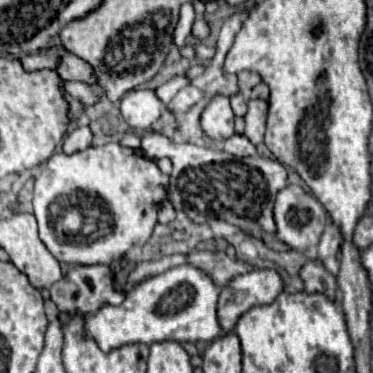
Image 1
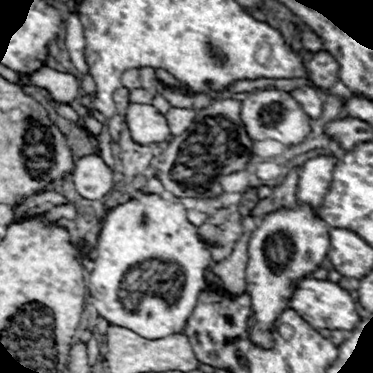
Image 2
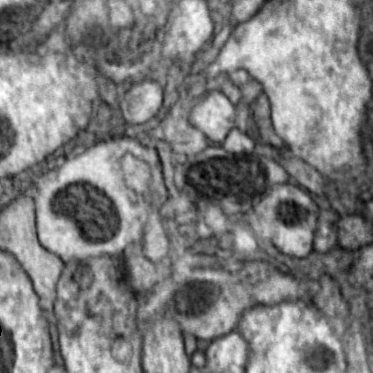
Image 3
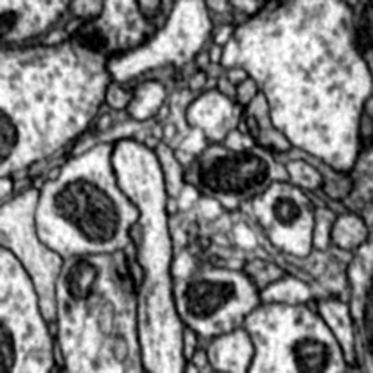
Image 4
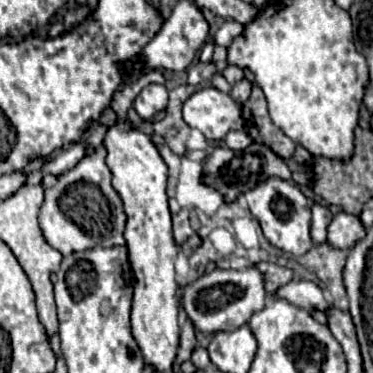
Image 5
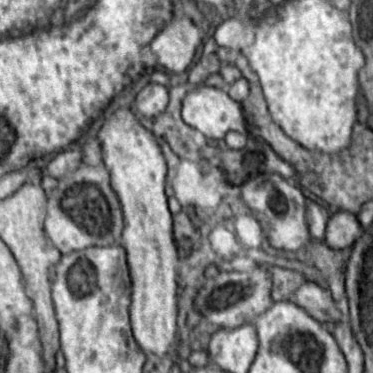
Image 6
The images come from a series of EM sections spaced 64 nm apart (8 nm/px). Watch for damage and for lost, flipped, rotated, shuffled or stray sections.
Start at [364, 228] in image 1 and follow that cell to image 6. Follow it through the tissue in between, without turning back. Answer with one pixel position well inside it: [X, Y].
[342, 230]

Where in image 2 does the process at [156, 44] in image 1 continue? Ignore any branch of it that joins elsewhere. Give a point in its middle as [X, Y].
[19, 150]

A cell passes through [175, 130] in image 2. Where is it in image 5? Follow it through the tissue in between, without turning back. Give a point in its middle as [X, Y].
[238, 141]

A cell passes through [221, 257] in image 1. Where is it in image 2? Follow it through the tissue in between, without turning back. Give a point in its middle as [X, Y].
[285, 194]

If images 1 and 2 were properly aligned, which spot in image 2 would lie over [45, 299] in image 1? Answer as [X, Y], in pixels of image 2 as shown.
[199, 367]

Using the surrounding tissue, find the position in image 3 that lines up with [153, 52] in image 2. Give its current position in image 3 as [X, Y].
[278, 82]

